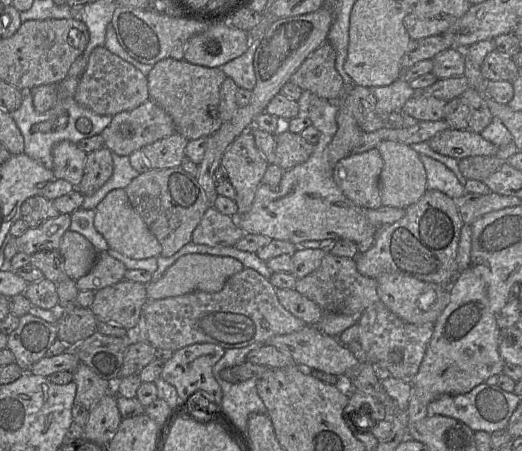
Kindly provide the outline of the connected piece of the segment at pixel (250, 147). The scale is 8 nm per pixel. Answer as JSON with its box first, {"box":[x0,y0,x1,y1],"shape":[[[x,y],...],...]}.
{"box":[221,130,269,215],"shape":[[[251,130],[240,134],[229,145],[222,156],[221,165],[236,190],[238,215],[243,215],[252,206],[256,190],[269,165],[256,147]]]}

